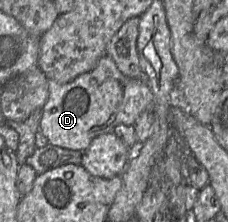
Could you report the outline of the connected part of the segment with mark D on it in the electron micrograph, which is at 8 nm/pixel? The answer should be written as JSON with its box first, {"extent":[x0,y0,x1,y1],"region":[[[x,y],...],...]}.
{"extent":[40,54,154,152],"region":[[[104,54],[96,67],[67,84],[49,80],[49,96],[42,109],[40,131],[52,145],[84,152],[96,137],[120,125],[134,125],[144,111],[153,111],[154,97],[145,80],[125,76]]]}

